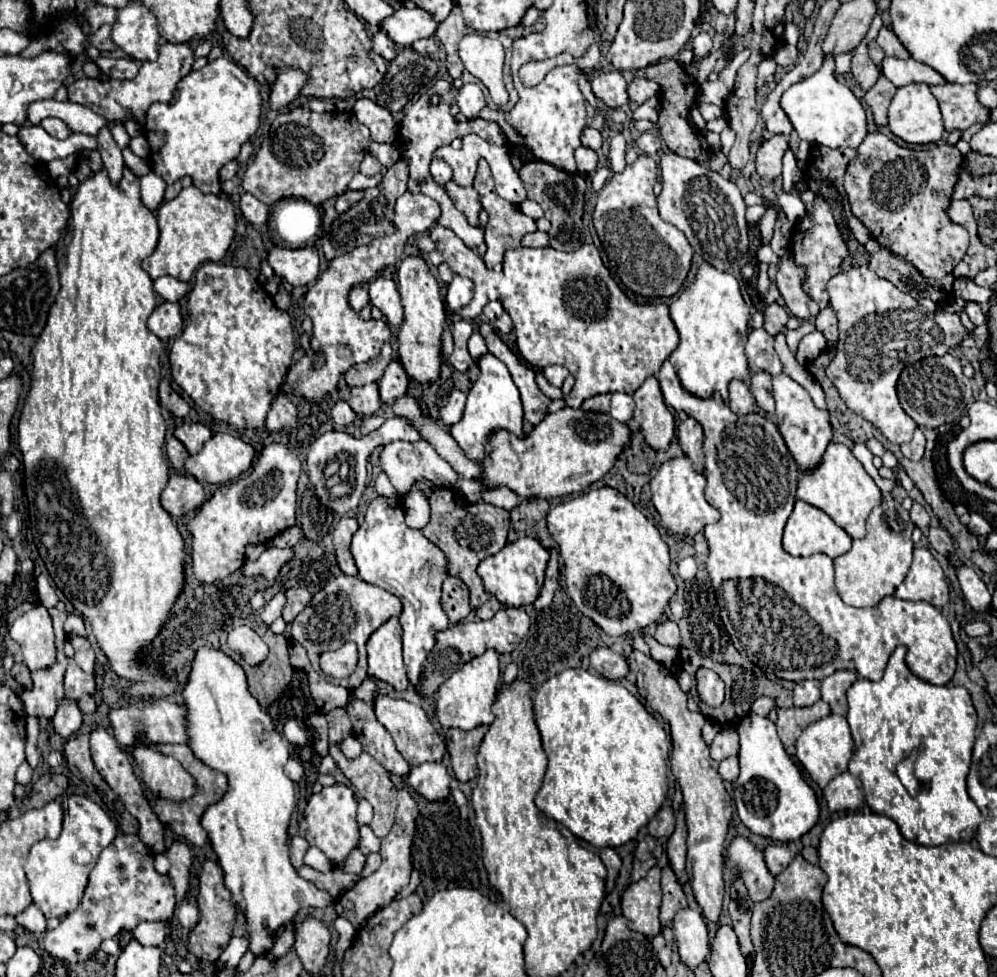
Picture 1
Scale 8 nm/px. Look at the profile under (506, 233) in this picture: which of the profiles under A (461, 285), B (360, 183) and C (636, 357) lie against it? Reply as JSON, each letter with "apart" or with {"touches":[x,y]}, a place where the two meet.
{"A":"apart","B":"apart","C":{"touches":[505,251]}}

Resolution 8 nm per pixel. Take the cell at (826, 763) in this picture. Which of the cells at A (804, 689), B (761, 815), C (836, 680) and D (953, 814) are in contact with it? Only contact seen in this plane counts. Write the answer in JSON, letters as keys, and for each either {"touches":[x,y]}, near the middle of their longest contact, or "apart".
{"A":"apart","B":{"touches":[796,762]},"C":{"touches":[839,714]},"D":{"touches":[852,741]}}

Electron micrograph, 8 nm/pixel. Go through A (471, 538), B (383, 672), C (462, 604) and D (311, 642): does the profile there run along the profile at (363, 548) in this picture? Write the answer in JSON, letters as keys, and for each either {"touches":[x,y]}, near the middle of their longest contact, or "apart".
{"A":{"touches":[439,548]},"B":{"touches":[401,652]},"C":{"touches":[441,603]},"D":{"touches":[383,589]}}

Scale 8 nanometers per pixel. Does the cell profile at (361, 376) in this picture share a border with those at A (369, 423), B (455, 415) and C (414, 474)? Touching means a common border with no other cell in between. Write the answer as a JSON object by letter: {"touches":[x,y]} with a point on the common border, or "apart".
{"A":"apart","B":"apart","C":"apart"}

